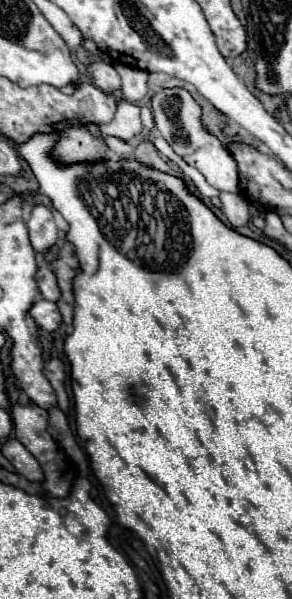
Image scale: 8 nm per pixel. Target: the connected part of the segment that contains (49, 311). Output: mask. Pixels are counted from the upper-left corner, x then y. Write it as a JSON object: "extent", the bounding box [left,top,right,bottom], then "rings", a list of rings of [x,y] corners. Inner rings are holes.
{"extent":[30,300,62,332],"rings":[[[38,300],[34,302],[32,310],[30,310],[32,318],[36,320],[36,324],[48,332],[54,332],[60,322],[62,322],[62,316],[60,316],[60,310],[54,302],[48,302],[48,300]]]}

